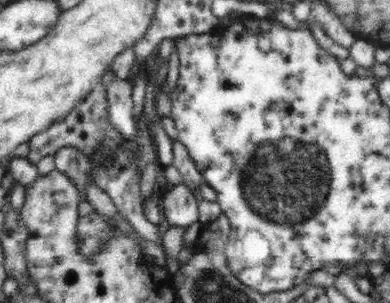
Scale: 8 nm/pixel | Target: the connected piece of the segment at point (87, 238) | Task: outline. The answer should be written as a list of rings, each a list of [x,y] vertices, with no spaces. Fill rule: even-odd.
[[[88,203],[78,206],[80,220],[78,222],[78,235],[80,235],[80,251],[86,255],[93,255],[99,251],[100,239],[107,229],[108,220],[93,212]]]

